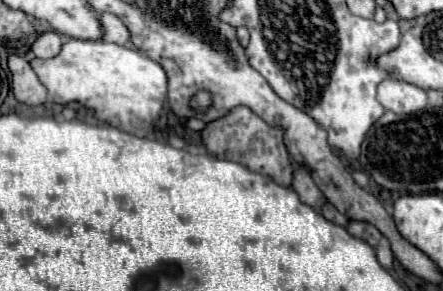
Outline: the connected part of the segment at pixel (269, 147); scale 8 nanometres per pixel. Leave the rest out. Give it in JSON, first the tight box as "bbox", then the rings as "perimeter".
{"bbox":[199,106,293,186],"perimeter":[[[239,106],[239,108],[231,110],[229,114],[217,118],[213,122],[207,122],[205,128],[199,132],[199,136],[201,136],[203,146],[213,156],[231,160],[231,162],[239,162],[253,172],[275,178],[275,182],[279,182],[281,186],[291,186],[293,164],[291,164],[289,152],[283,144],[283,130],[279,130],[277,126],[269,126],[267,122],[263,122],[257,114],[253,114],[245,106]]]}

